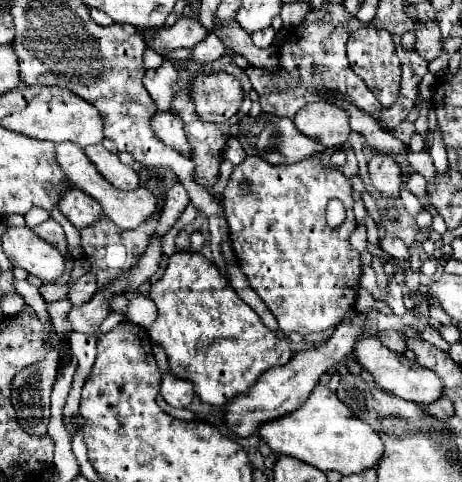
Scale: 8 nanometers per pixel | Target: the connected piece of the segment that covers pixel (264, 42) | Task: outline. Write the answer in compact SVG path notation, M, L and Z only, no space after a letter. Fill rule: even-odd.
M265 28L265 30L259 30L259 32L253 32L251 34L253 42L257 48L269 48L273 38L275 38L275 30L273 28Z

